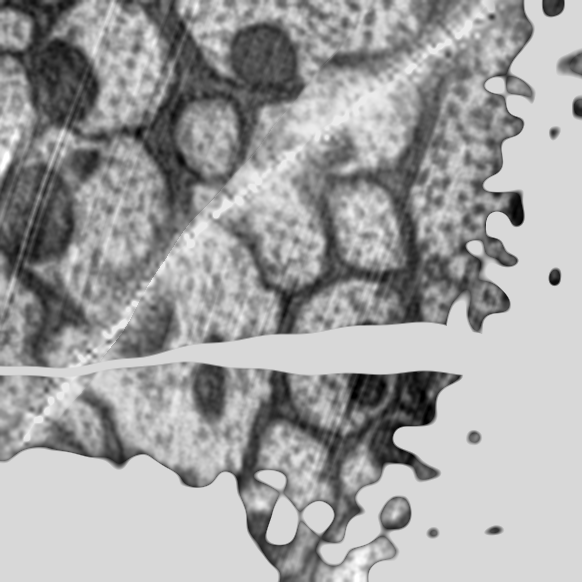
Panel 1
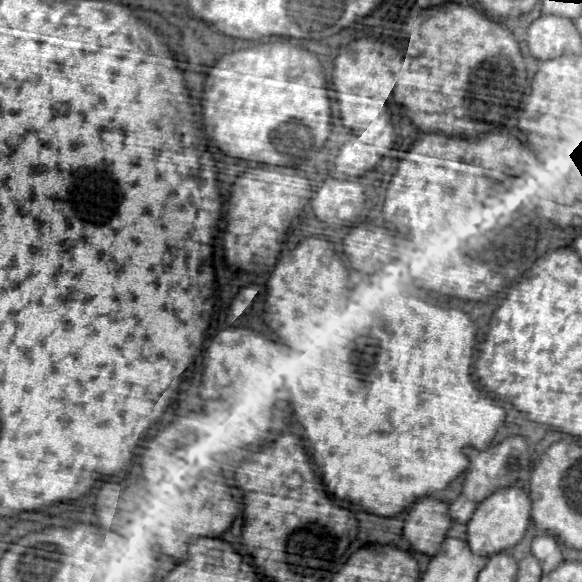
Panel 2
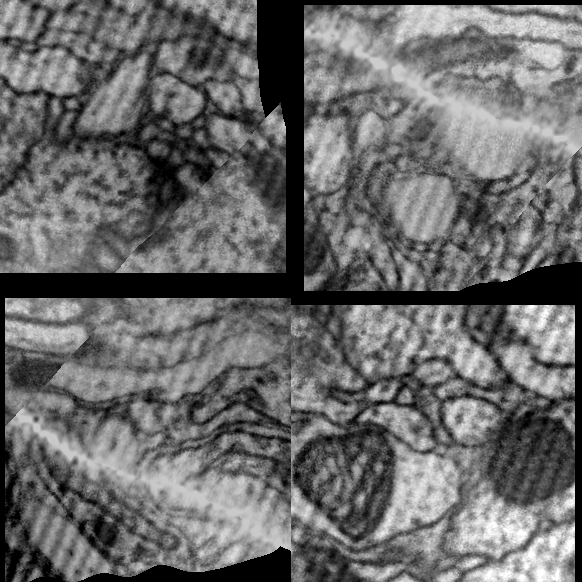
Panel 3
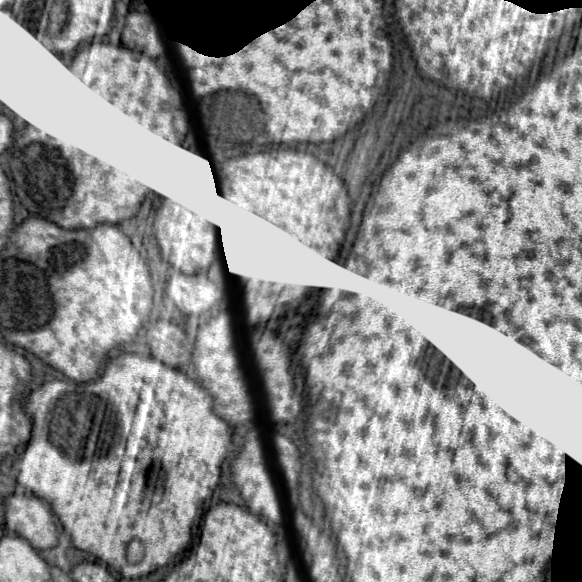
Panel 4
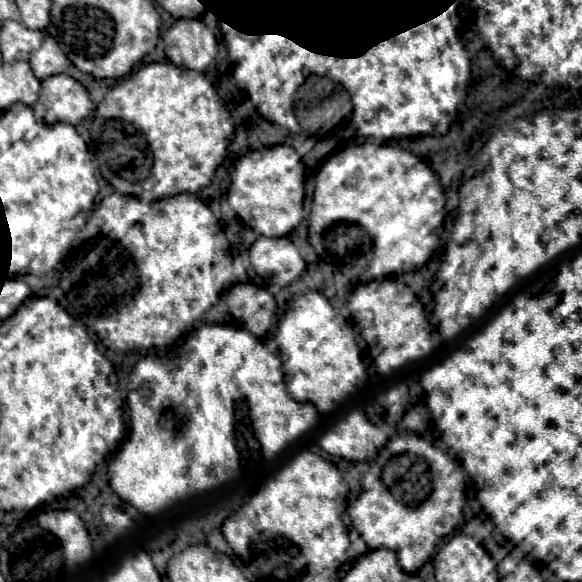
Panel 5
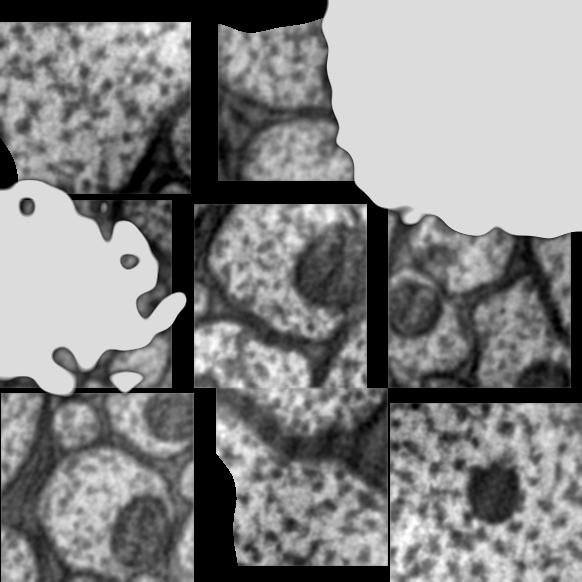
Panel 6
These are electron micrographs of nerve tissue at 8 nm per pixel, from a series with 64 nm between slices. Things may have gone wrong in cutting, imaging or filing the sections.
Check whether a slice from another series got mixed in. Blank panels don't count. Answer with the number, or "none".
3

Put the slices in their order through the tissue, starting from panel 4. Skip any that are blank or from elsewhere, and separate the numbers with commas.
4, 1, 5, 6, 2

